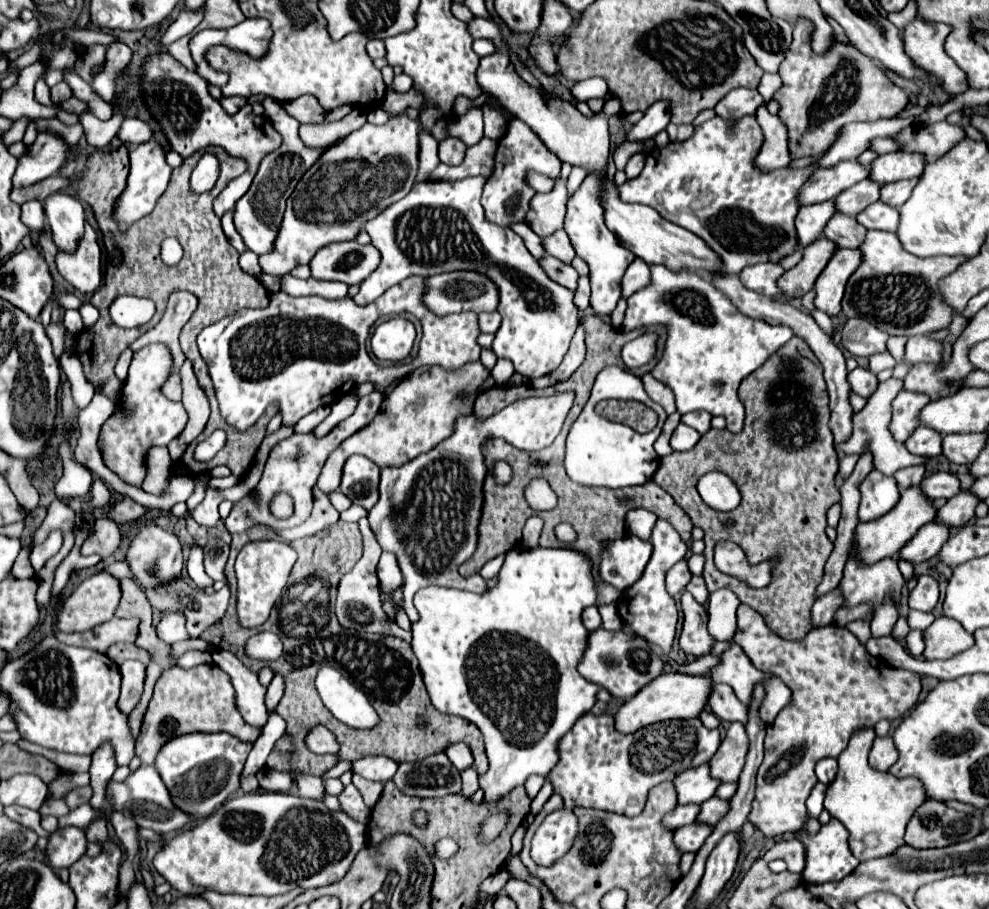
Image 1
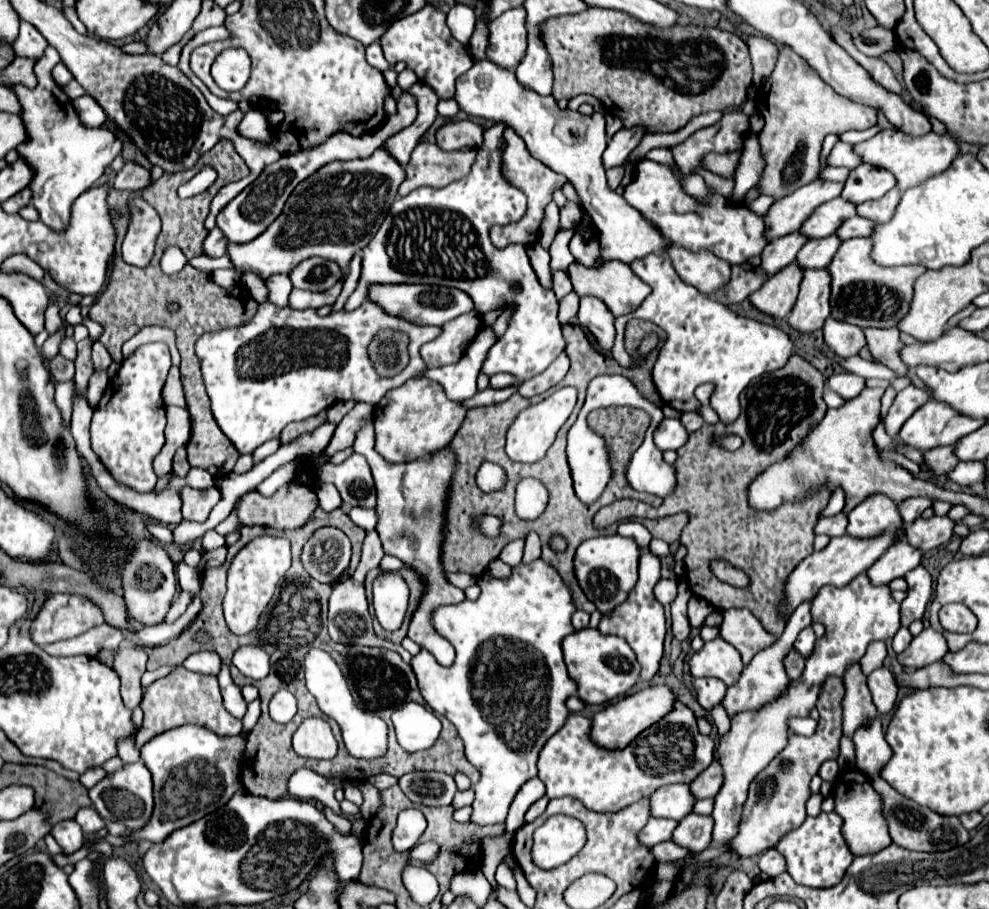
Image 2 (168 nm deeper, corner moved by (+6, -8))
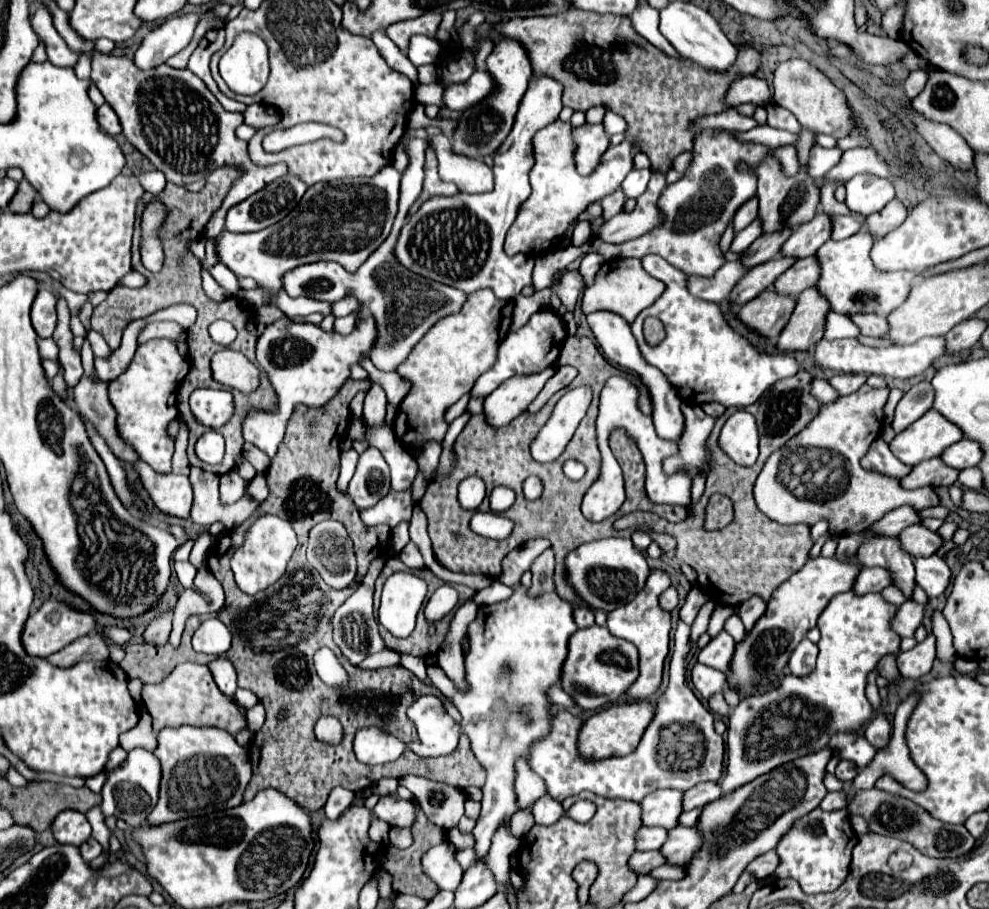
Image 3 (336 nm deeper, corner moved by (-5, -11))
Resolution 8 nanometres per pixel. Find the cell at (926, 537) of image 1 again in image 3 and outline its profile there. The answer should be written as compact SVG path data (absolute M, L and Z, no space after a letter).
M872 567L872 569L862 569L856 583L854 583L854 591L858 595L864 593L880 593L882 589L886 589L888 585L892 585L892 575L880 567Z

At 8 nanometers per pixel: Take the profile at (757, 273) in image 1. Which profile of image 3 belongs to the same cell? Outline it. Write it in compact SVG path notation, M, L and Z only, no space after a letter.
M728 261L724 267L720 267L720 271L716 271L716 275L712 279L688 277L688 287L690 287L692 295L696 295L704 301L722 303L722 301L730 299L734 287L746 275L746 271L748 271L748 267L742 261Z

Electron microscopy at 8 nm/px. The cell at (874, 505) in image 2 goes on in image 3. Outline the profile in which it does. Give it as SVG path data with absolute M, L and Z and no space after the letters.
M868 533L858 549L858 559L864 567L888 569L894 575L894 585L910 599L914 587L914 563L912 555L902 549L898 537Z

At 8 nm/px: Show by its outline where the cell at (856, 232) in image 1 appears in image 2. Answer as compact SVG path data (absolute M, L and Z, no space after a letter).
M835 234L827 236L827 238L821 238L821 240L809 240L799 250L795 264L803 270L825 268L829 264L829 260L833 260L839 244L841 244L841 240Z

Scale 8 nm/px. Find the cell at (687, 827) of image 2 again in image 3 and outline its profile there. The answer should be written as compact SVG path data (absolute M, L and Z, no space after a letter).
M674 827L670 829L668 835L668 843L664 843L664 847L660 851L664 851L664 855L668 855L668 863L690 863L692 857L700 851L704 843L704 835L698 827Z

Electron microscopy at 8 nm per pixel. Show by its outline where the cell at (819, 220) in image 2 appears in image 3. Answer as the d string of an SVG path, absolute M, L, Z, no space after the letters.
M826 213L816 215L812 221L802 223L784 243L780 255L792 255L796 259L816 255L816 251L830 239L832 233L832 217Z

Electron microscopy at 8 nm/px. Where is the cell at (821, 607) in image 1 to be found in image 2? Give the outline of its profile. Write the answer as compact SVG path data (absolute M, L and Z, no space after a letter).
M809 626L809 628L805 628L805 630L799 632L793 648L795 648L801 656L809 656L809 654L813 652L813 644L815 644L815 634L813 634L813 630L811 630L811 626Z

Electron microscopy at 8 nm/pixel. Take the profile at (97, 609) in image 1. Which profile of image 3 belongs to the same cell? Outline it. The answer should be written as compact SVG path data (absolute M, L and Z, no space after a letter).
M46 601L36 613L28 617L28 623L24 627L24 649L32 657L48 657L62 647L70 645L82 635L88 635L90 631L96 629L96 619L92 613L78 611L70 607L68 603L58 603L58 601Z

